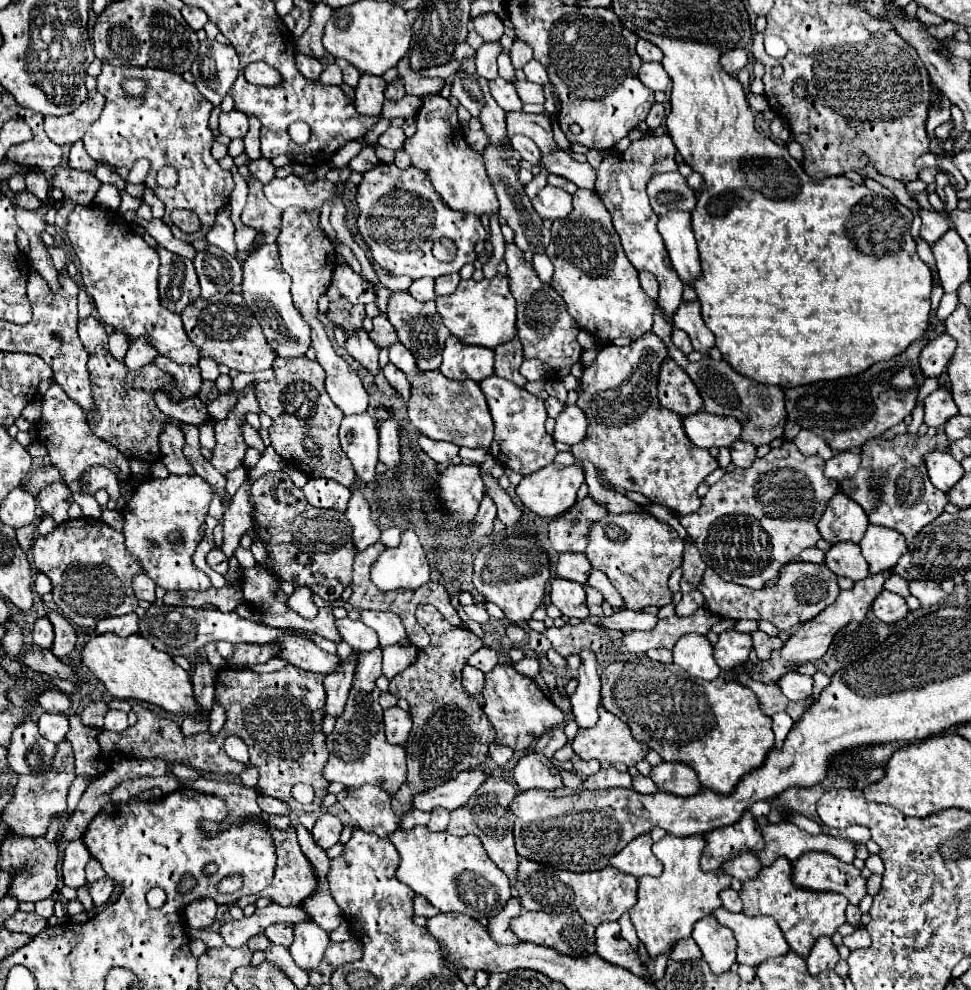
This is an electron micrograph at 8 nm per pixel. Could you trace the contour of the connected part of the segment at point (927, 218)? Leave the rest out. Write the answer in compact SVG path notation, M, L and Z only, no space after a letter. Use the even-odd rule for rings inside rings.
M921 210L921 218L923 218L923 224L921 224L921 238L933 246L947 230L947 222L945 218L941 218L937 212L931 212L931 210Z

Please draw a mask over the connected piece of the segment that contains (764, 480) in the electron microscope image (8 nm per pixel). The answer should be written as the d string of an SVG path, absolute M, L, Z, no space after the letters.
M787 440L787 444L773 448L763 458L757 458L749 468L735 468L733 472L725 472L719 482L709 486L709 492L701 498L701 508L693 514L679 516L679 522L687 530L703 562L725 582L755 590L763 588L765 584L775 582L781 568L799 556L801 550L815 546L821 538L817 522L823 516L831 496L839 490L837 480L825 478L823 466L825 460L821 456L805 456L793 442Z

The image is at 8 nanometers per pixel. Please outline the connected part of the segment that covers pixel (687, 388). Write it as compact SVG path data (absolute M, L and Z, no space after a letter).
M671 358L665 360L659 374L659 400L665 408L683 418L703 410L703 400L697 392L697 386L693 380L689 380L689 374L685 374L685 370Z

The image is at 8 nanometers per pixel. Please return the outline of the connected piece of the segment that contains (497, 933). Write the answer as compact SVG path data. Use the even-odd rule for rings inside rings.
M511 896L509 904L505 904L505 908L497 916L489 918L489 934L497 944L507 946L507 944L519 944L521 942L509 928L509 920L513 916L517 916L519 912L521 912L521 898Z

